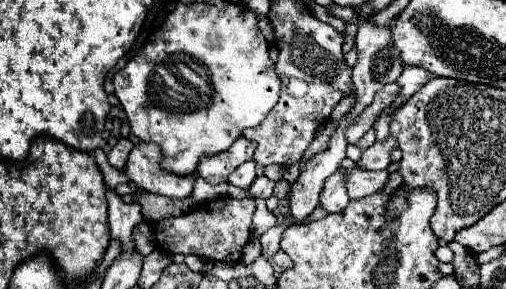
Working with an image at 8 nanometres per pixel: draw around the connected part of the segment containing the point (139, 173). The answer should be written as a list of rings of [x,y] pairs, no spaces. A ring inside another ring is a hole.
[[[141,143],[133,147],[129,153],[127,165],[123,173],[133,181],[139,189],[155,195],[163,195],[169,199],[185,199],[191,195],[195,177],[177,177],[175,173],[167,173],[161,165],[161,151],[153,143]]]

